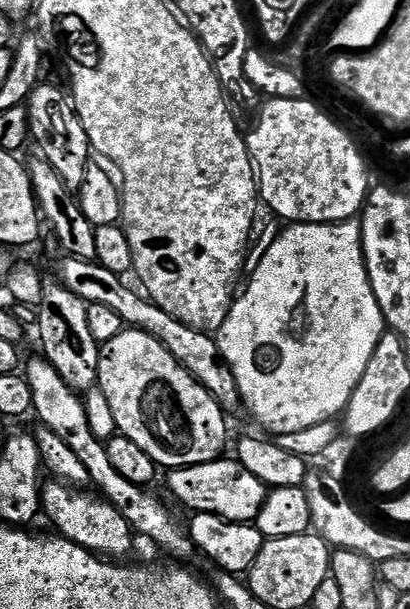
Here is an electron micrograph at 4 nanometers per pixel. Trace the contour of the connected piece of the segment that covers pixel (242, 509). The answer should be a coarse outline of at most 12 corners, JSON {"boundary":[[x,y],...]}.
{"boundary":[[227,458],[174,469],[192,512],[254,522],[269,489]]}

